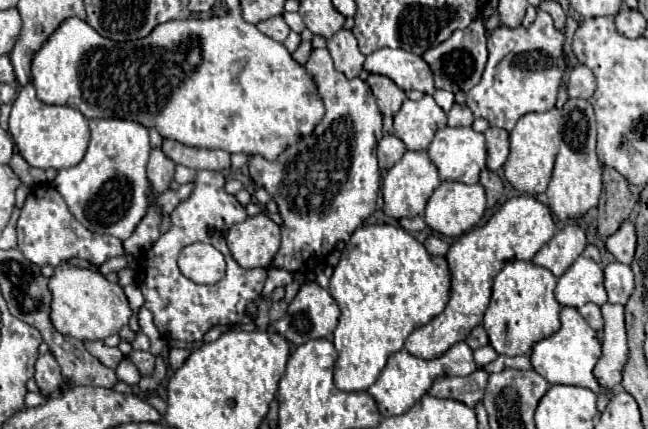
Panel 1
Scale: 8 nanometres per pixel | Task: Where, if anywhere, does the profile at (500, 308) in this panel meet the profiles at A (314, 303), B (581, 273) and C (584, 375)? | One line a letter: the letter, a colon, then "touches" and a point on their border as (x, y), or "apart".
A: apart
B: touches (554, 294)
C: touches (548, 335)

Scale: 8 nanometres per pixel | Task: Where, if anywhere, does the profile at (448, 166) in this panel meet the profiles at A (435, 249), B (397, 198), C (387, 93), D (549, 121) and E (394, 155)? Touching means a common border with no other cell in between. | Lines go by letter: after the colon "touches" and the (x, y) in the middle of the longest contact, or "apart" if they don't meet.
A: apart
B: touches (434, 165)
C: apart
D: apart
E: apart

